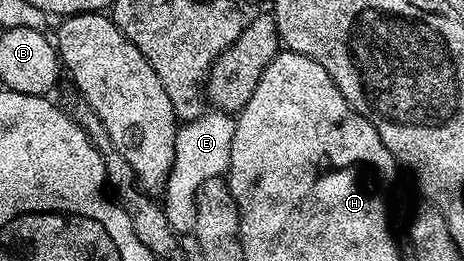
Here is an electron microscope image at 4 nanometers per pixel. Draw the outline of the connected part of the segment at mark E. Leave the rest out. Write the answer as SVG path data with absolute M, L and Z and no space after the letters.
M210 110L198 119L185 121L177 129L174 166L162 193L164 213L177 234L193 233L196 227L195 196L202 183L227 173L235 128L235 119L229 113Z

